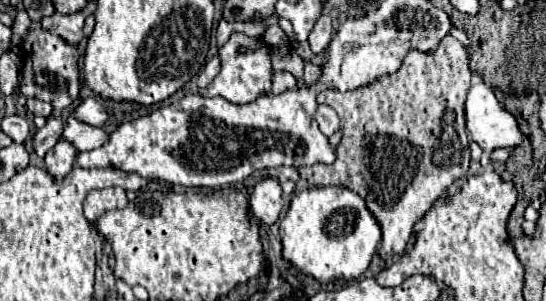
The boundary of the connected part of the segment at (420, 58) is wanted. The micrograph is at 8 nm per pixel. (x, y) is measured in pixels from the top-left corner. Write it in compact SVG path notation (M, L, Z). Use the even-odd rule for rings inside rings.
M451 34L445 36L445 40L441 40L441 48L435 54L421 54L421 52L409 52L409 56L405 58L405 64L393 72L393 76L385 76L385 80L377 80L377 84L371 84L369 88L357 88L357 92L321 92L321 96L317 96L319 104L327 104L331 106L341 120L341 142L337 146L337 158L333 164L313 164L313 166L303 166L299 168L301 178L305 178L311 186L325 186L325 184L345 184L347 188L353 188L355 192L359 192L365 198L367 208L373 212L373 216L377 216L377 222L381 224L381 232L383 232L383 242L379 248L379 256L383 260L391 260L395 256L401 256L405 252L405 246L411 238L413 232L413 224L431 208L433 200L437 200L439 196L445 194L445 190L459 180L461 176L467 174L469 170L469 142L467 142L467 132L465 132L465 96L471 88L471 70L469 70L469 56L465 52L465 48L459 44L459 40L455 40Z

